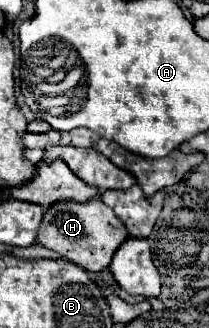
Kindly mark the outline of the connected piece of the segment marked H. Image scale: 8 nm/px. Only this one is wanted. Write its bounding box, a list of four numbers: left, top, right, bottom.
[37,194,129,272]

